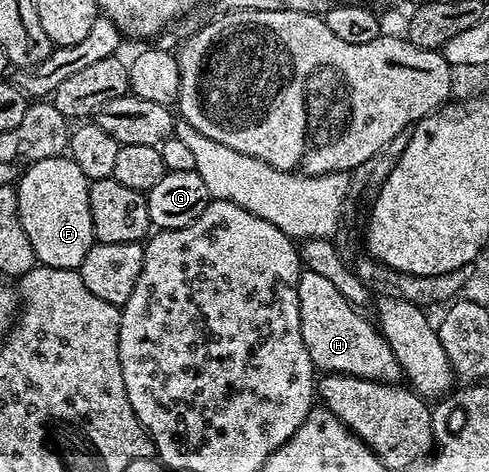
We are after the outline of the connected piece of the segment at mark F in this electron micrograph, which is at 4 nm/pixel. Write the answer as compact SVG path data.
M69 154L44 157L44 161L29 164L16 180L20 201L20 225L28 233L32 253L43 267L81 268L88 249L96 242L92 229L92 209L88 205L91 180Z

